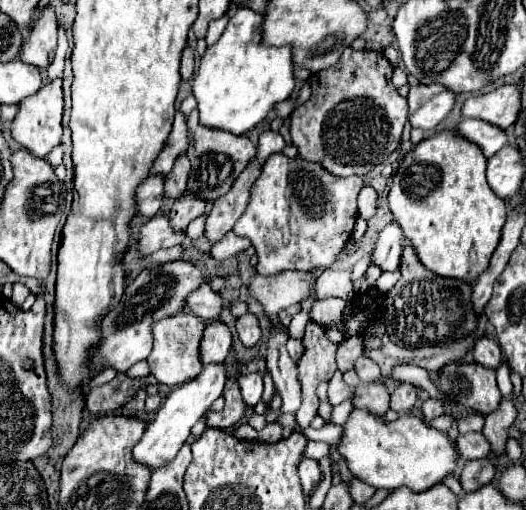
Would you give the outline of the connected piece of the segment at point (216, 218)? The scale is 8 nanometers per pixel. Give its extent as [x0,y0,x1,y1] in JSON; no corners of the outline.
[205,160,261,244]

